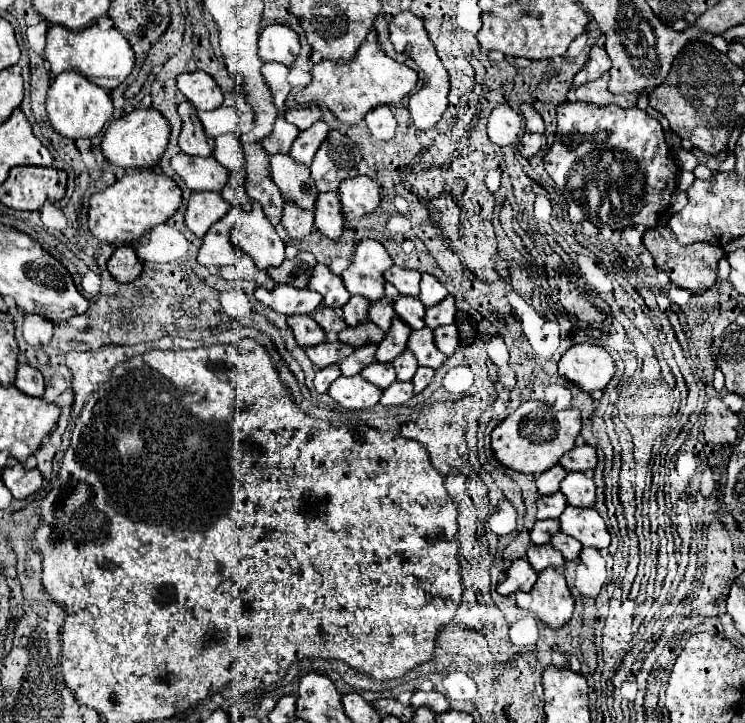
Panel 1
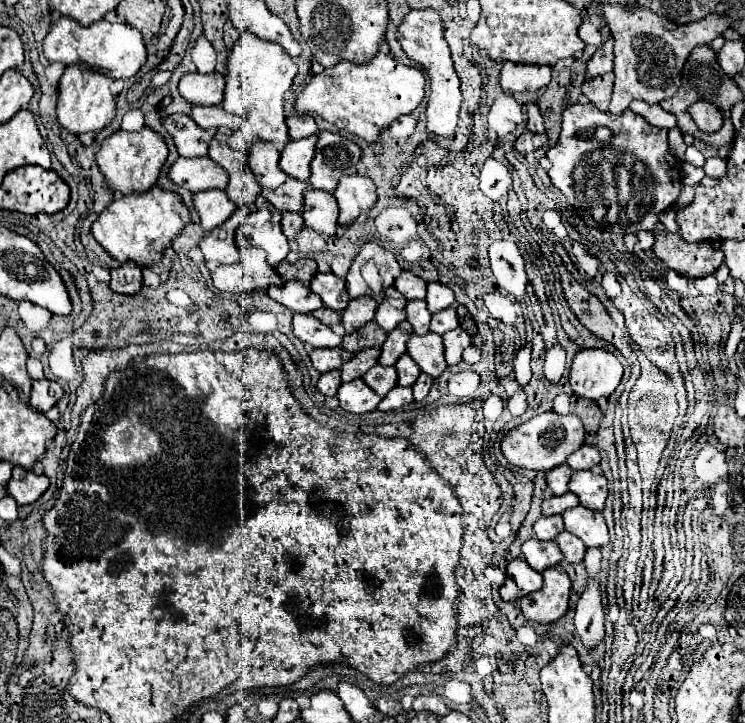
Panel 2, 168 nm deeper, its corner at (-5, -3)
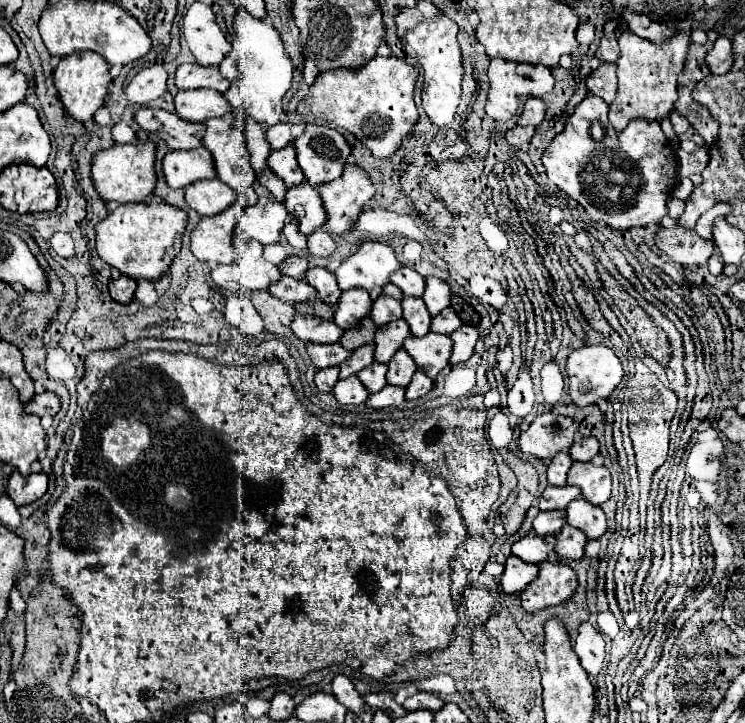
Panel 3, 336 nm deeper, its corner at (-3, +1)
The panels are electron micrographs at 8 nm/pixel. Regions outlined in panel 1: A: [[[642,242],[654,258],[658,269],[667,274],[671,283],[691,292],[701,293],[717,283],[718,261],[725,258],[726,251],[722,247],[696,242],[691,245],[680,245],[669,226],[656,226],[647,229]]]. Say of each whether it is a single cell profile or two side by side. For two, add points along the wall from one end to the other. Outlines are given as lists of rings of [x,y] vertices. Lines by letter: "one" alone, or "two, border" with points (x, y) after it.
A: one

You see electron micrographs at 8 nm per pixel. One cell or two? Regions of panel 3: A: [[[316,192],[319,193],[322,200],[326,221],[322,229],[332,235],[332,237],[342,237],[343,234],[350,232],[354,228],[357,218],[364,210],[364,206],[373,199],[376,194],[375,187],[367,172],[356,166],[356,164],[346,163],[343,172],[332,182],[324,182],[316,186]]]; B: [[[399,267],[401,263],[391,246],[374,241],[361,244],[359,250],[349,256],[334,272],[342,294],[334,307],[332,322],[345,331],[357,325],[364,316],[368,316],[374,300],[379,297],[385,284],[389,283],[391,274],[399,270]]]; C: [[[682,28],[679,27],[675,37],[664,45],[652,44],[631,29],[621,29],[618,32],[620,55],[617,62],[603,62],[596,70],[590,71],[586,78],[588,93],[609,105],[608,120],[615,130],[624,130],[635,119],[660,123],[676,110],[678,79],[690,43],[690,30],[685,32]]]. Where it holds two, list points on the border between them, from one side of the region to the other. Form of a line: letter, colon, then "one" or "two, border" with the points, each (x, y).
A: one
B: two, border (342, 291), (353, 287), (361, 287), (373, 300)
C: two, border (616, 62), (617, 88), (615, 97), (610, 105)

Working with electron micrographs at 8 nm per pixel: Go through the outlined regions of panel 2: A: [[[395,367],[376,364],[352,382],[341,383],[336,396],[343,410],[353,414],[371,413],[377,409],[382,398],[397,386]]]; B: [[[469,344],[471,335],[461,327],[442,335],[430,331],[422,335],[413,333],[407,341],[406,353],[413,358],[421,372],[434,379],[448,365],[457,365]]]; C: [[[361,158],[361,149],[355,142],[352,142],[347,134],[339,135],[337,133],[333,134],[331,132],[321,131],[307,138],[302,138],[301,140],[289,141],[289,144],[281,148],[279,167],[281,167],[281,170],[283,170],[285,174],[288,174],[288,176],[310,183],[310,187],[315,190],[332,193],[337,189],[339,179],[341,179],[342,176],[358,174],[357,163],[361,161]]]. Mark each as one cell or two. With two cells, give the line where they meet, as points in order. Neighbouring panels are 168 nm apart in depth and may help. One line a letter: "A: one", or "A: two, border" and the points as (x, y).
A: two, border (361, 379), (372, 389), (381, 399)
B: two, border (442, 335), (443, 355), (448, 364)
C: two, border (318, 133), (314, 155), (310, 162), (308, 181)

